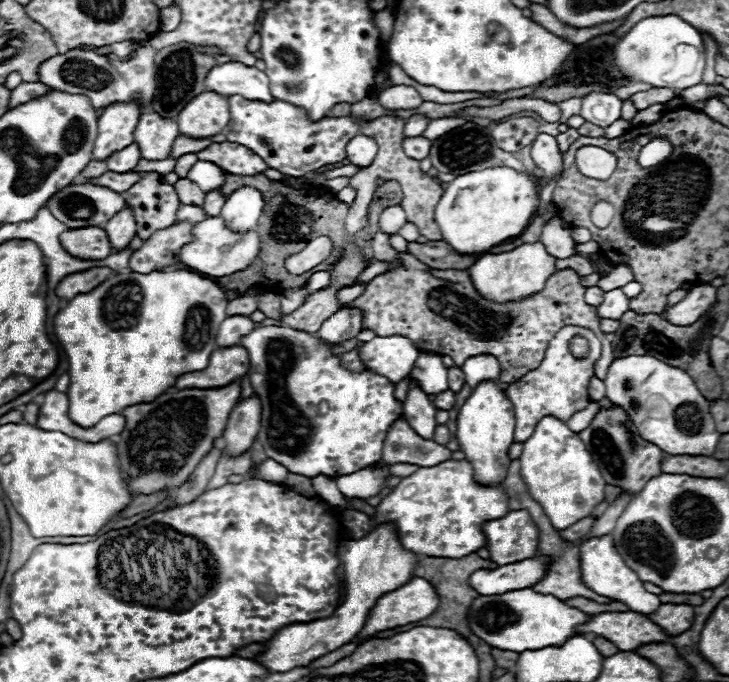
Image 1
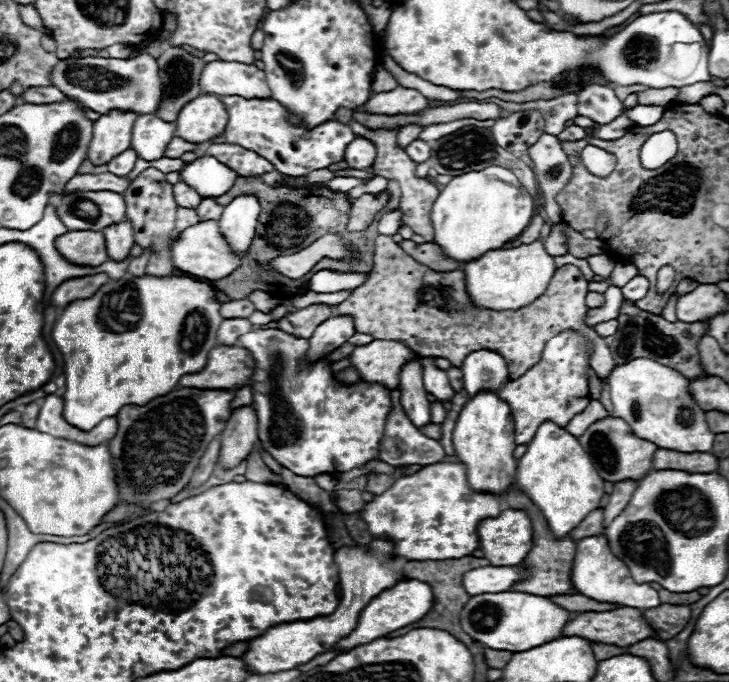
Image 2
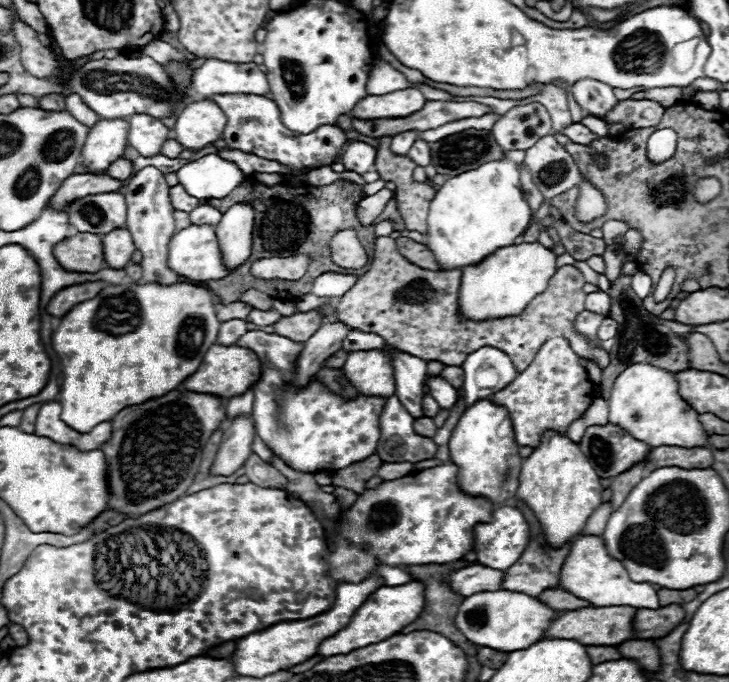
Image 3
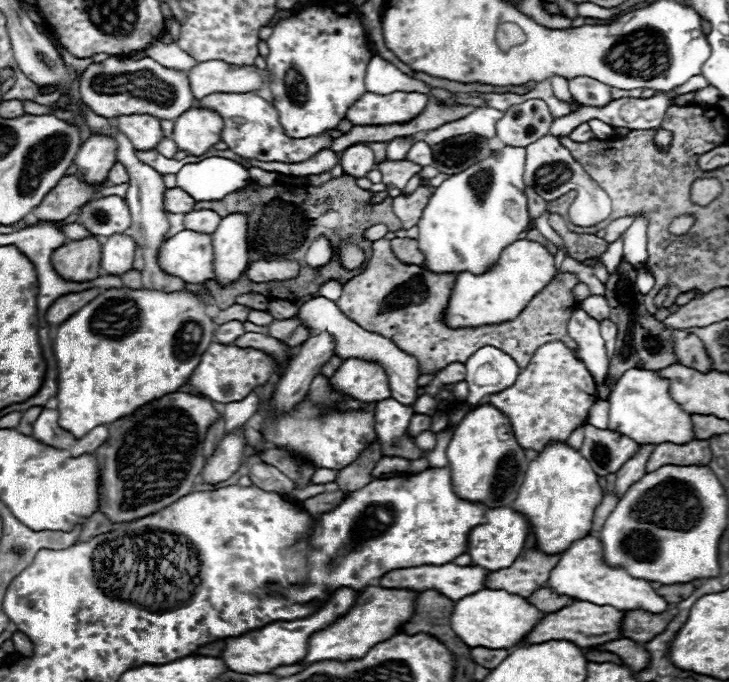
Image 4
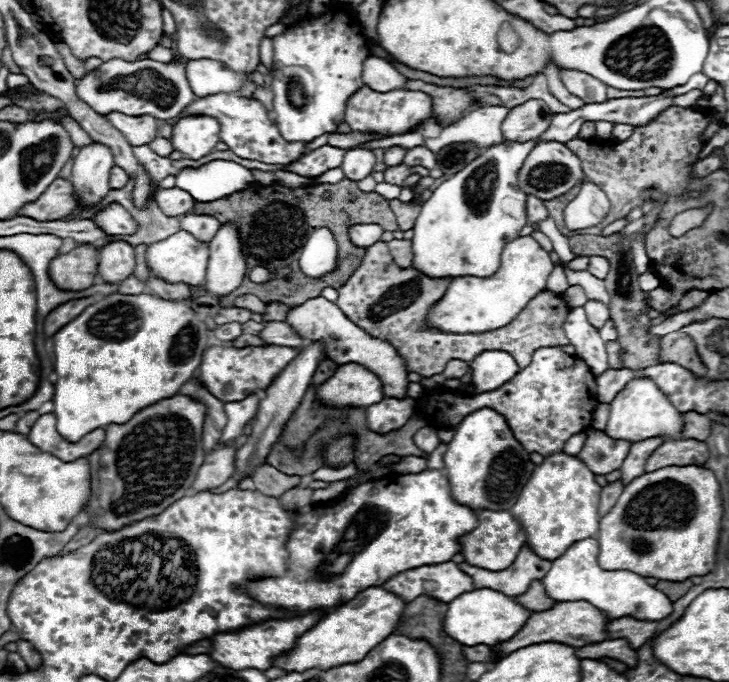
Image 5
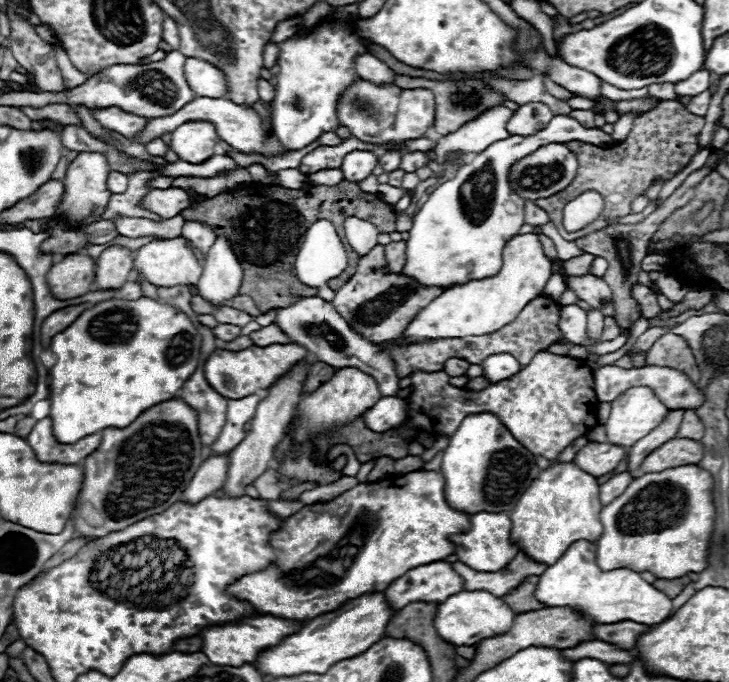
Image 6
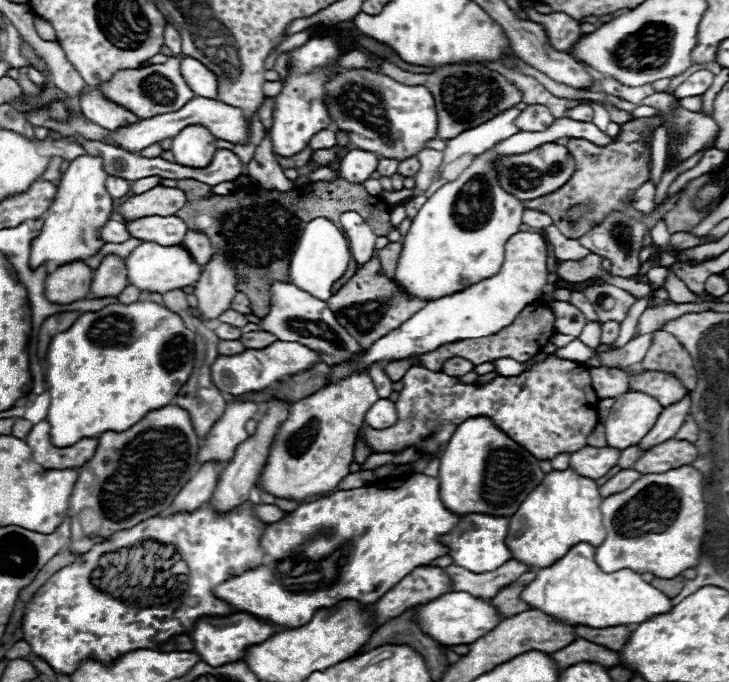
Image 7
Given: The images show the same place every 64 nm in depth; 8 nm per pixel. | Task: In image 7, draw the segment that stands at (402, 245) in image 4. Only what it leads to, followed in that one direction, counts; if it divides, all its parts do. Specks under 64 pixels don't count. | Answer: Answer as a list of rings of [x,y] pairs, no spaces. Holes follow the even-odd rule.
[[[390,242],[388,246],[384,246],[378,254],[380,254],[380,262],[382,262],[382,272],[390,278],[394,278],[396,274],[396,266],[398,266],[398,258],[402,252],[402,242]]]

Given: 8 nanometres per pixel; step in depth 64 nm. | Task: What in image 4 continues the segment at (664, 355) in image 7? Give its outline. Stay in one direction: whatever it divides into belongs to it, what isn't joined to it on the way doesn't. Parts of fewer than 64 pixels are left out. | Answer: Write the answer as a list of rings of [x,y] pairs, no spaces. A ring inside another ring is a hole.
[[[686,330],[674,332],[674,348],[680,358],[680,364],[694,368],[698,372],[710,372],[712,360],[704,348],[704,342],[696,334],[688,334]]]

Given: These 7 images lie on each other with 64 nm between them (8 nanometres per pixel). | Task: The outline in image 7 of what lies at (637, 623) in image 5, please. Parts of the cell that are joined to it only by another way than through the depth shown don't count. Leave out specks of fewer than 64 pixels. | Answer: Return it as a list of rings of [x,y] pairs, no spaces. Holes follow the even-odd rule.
[[[622,624],[622,626],[610,626],[610,628],[588,628],[588,626],[578,626],[578,636],[584,640],[590,640],[594,644],[608,646],[612,650],[622,650],[622,646],[628,642],[634,626]]]

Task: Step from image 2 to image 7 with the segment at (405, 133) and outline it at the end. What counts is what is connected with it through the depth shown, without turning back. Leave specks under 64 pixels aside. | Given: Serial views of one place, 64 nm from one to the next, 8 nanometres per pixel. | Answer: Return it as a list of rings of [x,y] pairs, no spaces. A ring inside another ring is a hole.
[[[380,158],[380,164],[378,164],[378,172],[380,176],[392,176],[398,168],[398,160],[394,158]]]

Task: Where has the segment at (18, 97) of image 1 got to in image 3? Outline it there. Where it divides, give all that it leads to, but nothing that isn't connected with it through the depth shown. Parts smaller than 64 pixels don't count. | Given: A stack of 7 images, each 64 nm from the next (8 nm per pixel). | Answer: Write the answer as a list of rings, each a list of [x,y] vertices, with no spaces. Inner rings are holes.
[[[46,94],[46,96],[38,98],[38,102],[42,104],[42,108],[60,110],[60,108],[64,108],[64,94]]]

